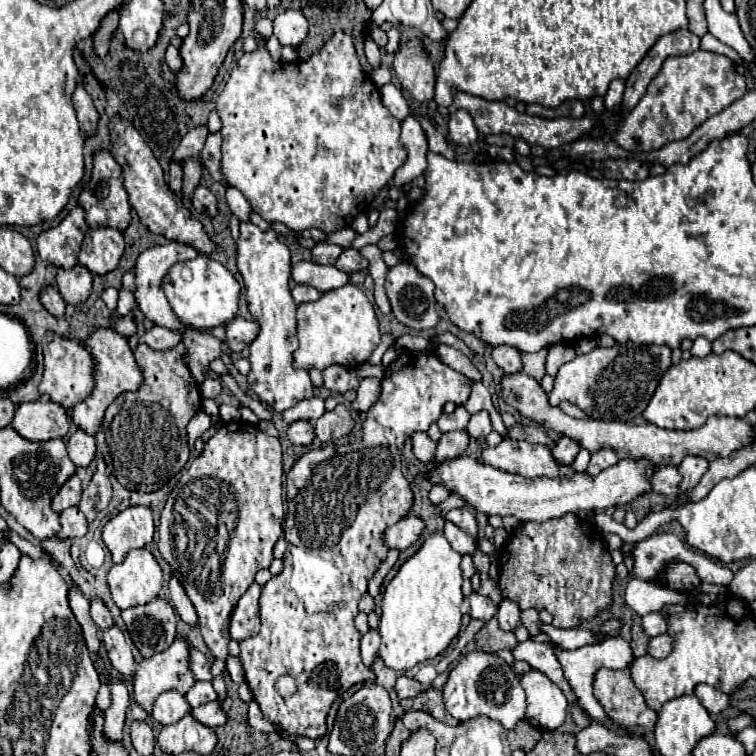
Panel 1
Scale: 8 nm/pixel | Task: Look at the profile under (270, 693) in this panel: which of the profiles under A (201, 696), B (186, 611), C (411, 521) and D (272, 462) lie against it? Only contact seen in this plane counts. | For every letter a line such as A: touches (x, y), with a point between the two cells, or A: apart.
A: apart
B: apart
C: touches (390, 526)
D: touches (282, 525)

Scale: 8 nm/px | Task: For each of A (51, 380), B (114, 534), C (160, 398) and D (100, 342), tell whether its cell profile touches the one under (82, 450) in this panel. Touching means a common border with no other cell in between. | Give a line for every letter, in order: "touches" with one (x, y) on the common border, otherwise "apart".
A: apart
B: apart
C: touches (96, 446)
D: touches (85, 431)

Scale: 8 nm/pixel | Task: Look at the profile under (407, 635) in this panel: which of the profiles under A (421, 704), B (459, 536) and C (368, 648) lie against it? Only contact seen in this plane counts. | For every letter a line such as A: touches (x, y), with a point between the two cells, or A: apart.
A: apart
B: touches (449, 545)
C: touches (380, 642)

